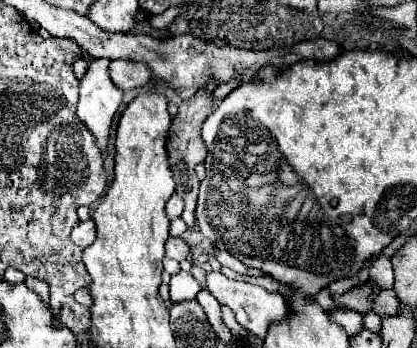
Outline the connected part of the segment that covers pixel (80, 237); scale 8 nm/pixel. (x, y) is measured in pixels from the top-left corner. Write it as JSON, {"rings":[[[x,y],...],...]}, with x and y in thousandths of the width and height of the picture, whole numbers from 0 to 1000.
{"rings":[[[218,629],[189,635],[185,652],[170,664],[170,693],[185,698],[194,716],[209,716],[228,693],[228,641]]]}

